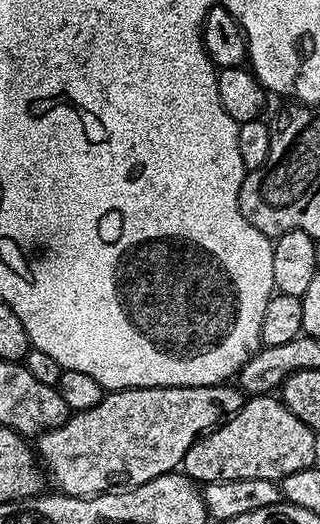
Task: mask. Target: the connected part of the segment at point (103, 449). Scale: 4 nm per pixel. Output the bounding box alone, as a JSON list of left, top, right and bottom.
[37,384,245,498]

